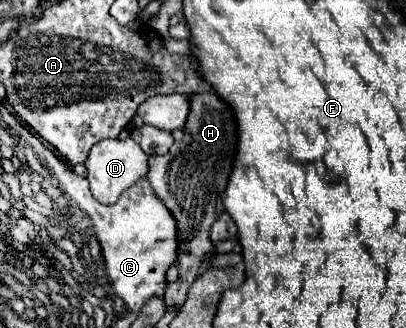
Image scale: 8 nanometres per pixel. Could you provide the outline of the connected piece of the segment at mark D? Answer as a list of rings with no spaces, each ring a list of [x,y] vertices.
[[[100,140],[92,146],[88,160],[86,160],[86,178],[90,182],[92,196],[100,204],[114,204],[124,190],[128,190],[132,184],[136,184],[142,176],[148,172],[148,156],[144,150],[132,140]]]

